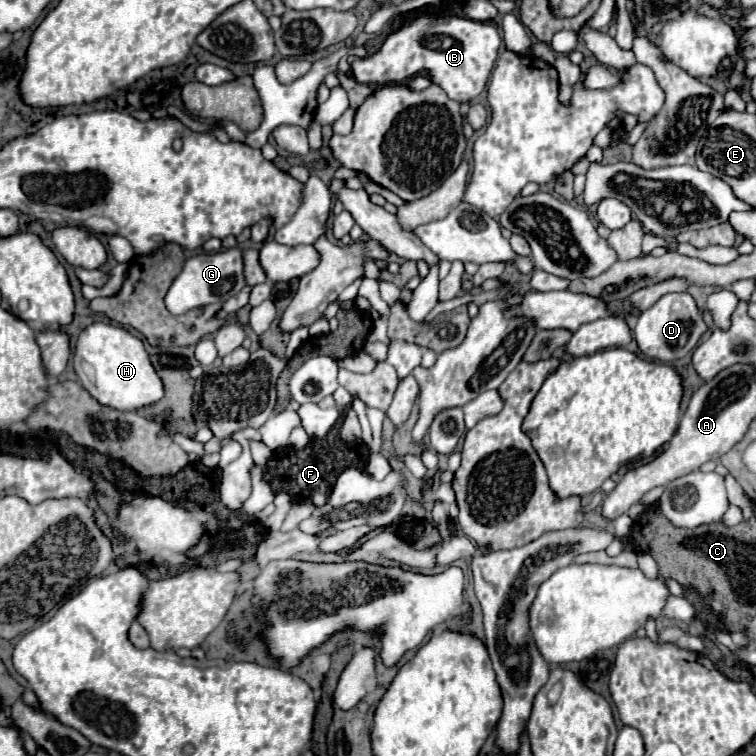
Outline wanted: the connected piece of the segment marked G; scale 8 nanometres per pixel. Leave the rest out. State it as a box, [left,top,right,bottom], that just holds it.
[166,248,246,314]

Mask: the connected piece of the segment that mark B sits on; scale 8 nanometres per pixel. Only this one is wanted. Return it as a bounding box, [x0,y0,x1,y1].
[352,16,502,102]

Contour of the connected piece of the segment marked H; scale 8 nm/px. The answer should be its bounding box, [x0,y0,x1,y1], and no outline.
[74,322,164,410]

